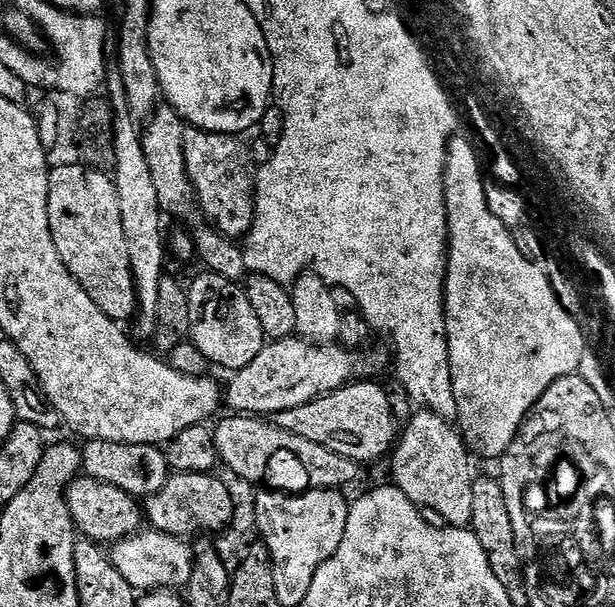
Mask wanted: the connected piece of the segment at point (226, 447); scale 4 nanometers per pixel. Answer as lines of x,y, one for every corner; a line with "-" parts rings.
252,416
230,417
234,418
224,419
213,429
214,447
221,463
225,463
236,475
250,484
257,484
265,479
270,460
276,452
280,451
290,452
298,458
313,489
345,489
348,487
346,485
357,480
362,470
358,462
324,449
314,441
290,434
287,430
282,430
267,421

